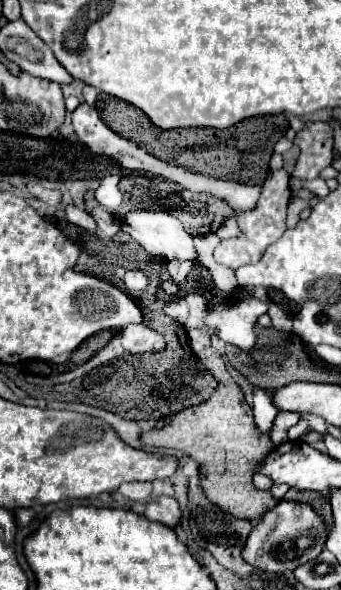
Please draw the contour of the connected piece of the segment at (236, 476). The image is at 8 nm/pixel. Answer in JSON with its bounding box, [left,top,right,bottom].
[142,348,280,520]

